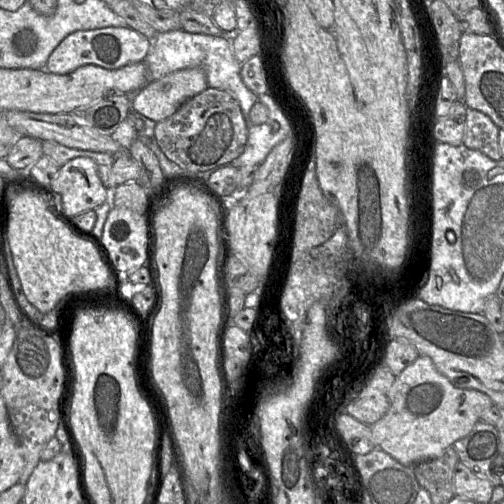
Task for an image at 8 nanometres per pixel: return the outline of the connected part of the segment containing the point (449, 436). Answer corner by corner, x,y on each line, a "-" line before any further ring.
419,355
395,378
389,390
388,411
370,426
373,442
376,448
381,448
402,465
413,467
417,463
441,456
454,442
467,436
480,420
484,410
492,405
486,394
474,389
456,387
438,371
430,357

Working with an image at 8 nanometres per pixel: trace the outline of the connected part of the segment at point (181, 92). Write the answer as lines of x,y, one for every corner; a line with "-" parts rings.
202,68
182,69
146,84
136,93
131,109
159,122
206,88
208,84

